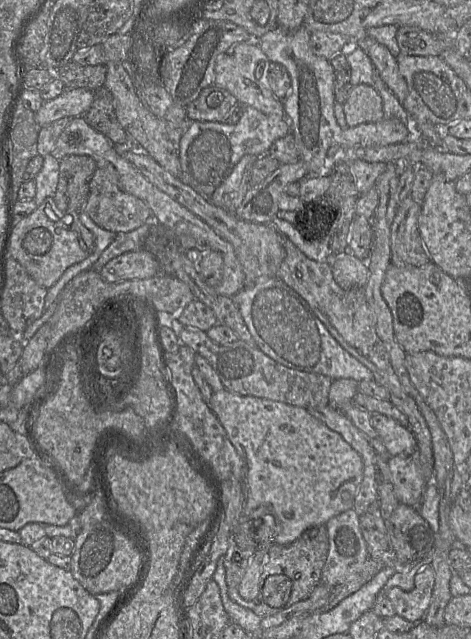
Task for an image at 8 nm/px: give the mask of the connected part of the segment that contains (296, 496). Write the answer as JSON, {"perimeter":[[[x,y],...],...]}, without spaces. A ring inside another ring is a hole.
{"perimeter":[[[225,388],[213,392],[210,409],[245,462],[245,502],[242,519],[256,520],[265,515],[273,515],[277,523],[278,544],[290,544],[306,529],[325,525],[332,517],[353,508],[363,479],[362,458],[339,433],[328,428],[306,409],[269,399],[242,396]]]}

